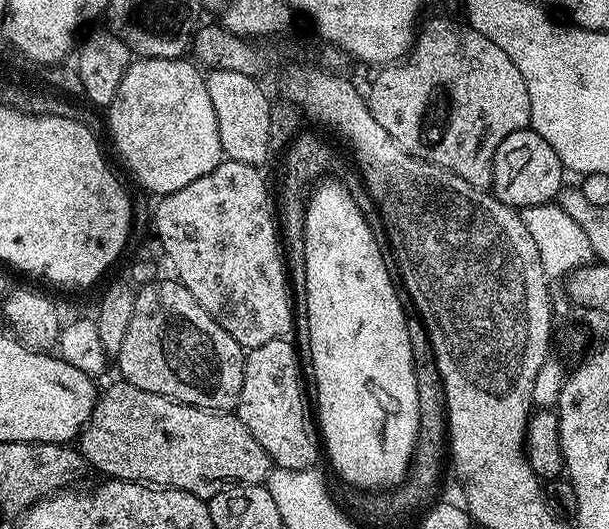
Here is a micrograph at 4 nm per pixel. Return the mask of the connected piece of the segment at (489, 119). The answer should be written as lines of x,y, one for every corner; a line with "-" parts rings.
437,17
426,25
424,22
411,56
400,63
378,68
381,70
370,83
369,93
367,89
367,104
371,115
375,115
375,123
379,123
379,127
383,127
383,131
387,131
387,135
412,157
432,161
467,179
471,187
488,190
493,184
493,160
495,151
499,151
499,143
515,131
530,128
531,95
527,95
527,83
523,75
519,75
519,67
511,63
507,51
487,39
487,35
475,31
472,25
461,21

